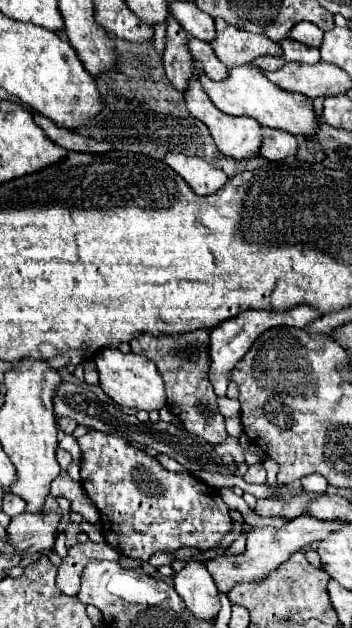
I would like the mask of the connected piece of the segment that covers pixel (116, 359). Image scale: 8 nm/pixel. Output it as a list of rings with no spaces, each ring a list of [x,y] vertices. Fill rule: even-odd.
[[[103,348],[95,356],[95,368],[99,374],[99,386],[101,390],[111,396],[111,400],[119,406],[127,408],[137,408],[137,410],[161,410],[167,404],[167,394],[165,394],[165,384],[161,374],[157,372],[155,364],[147,360],[145,356],[137,356],[133,352],[123,354],[121,350],[115,348]]]

